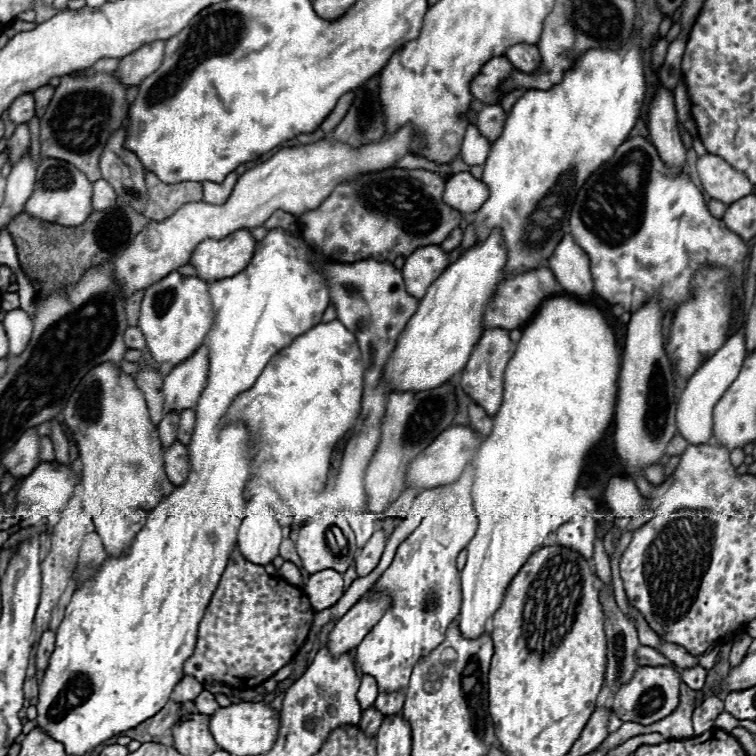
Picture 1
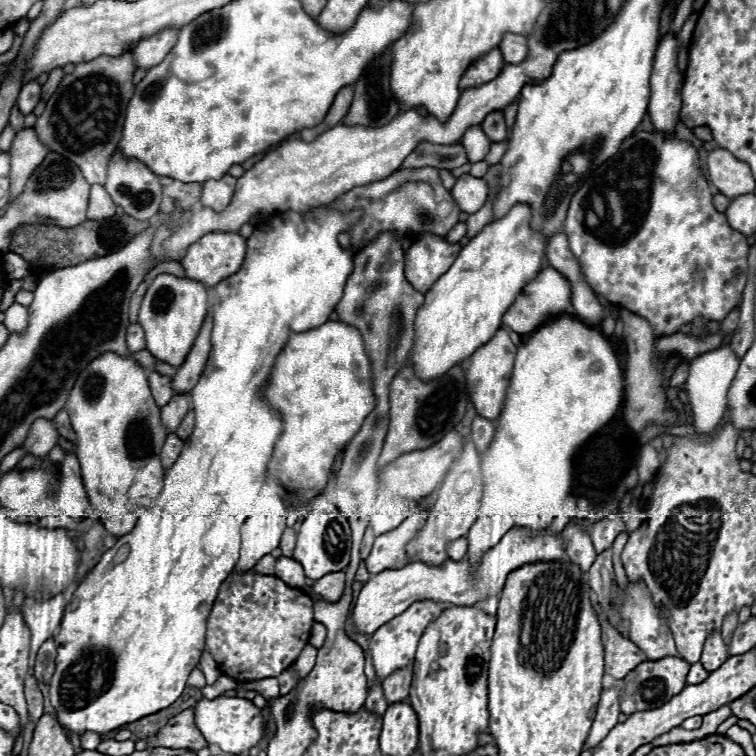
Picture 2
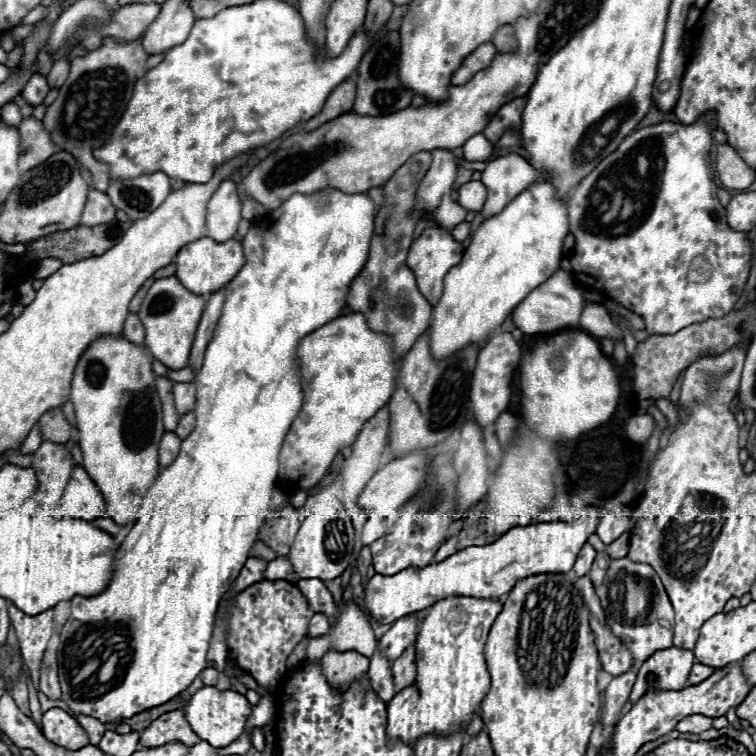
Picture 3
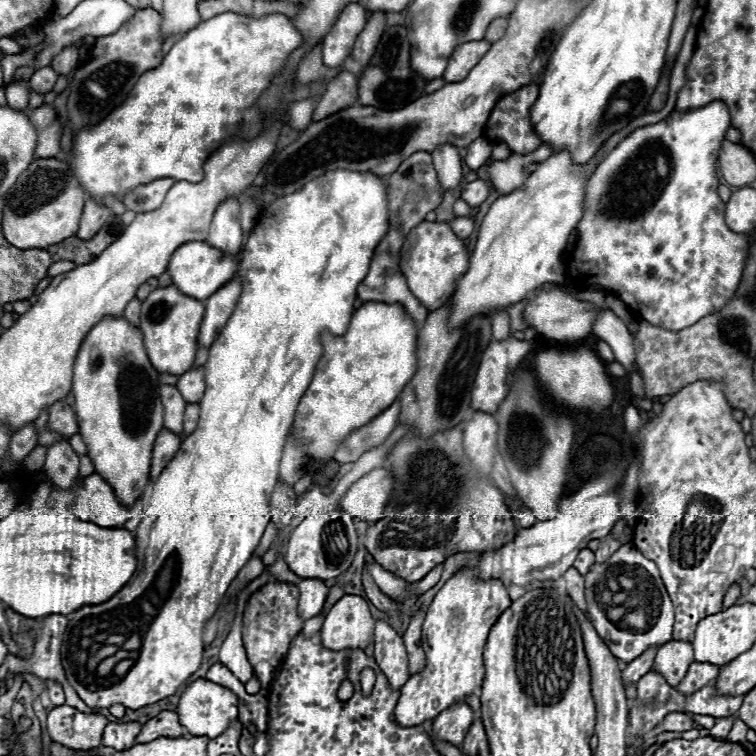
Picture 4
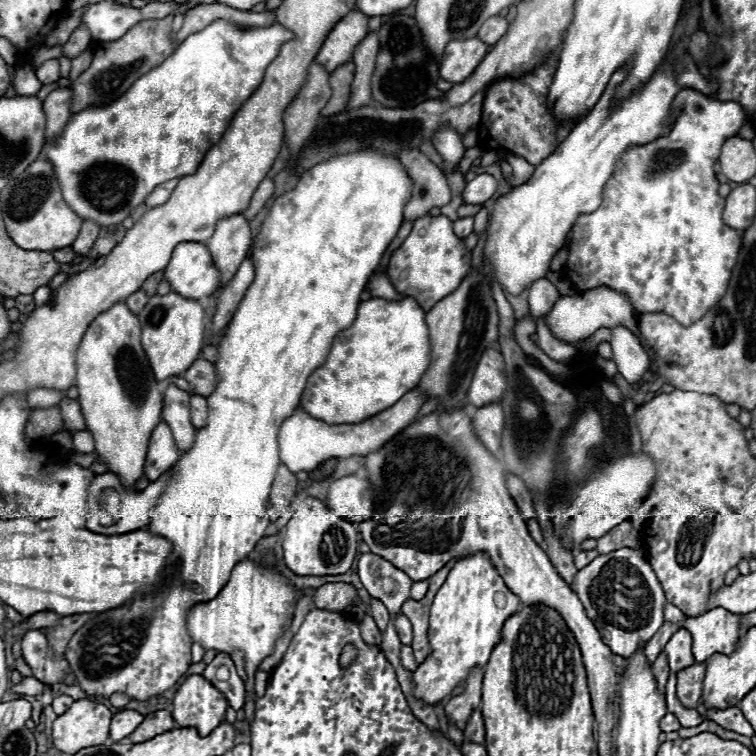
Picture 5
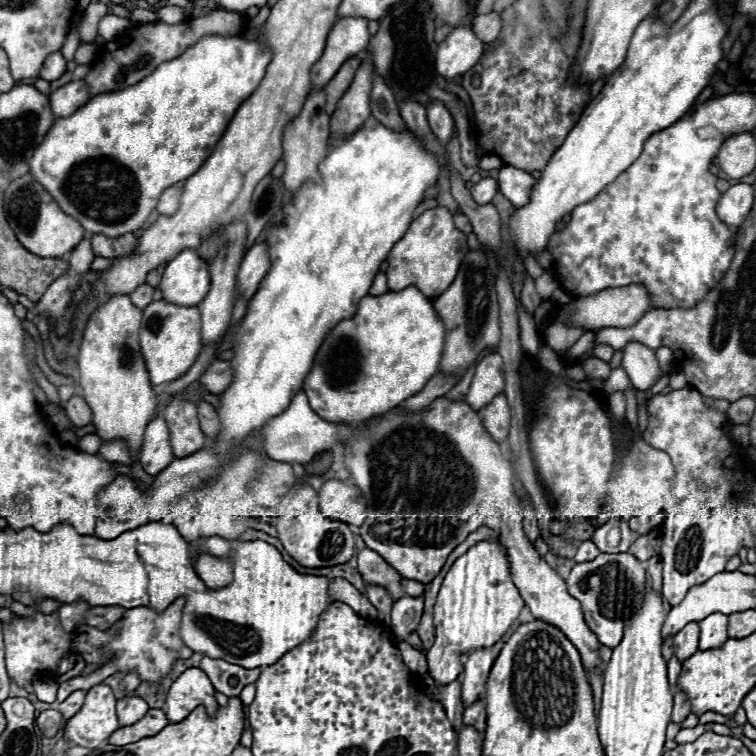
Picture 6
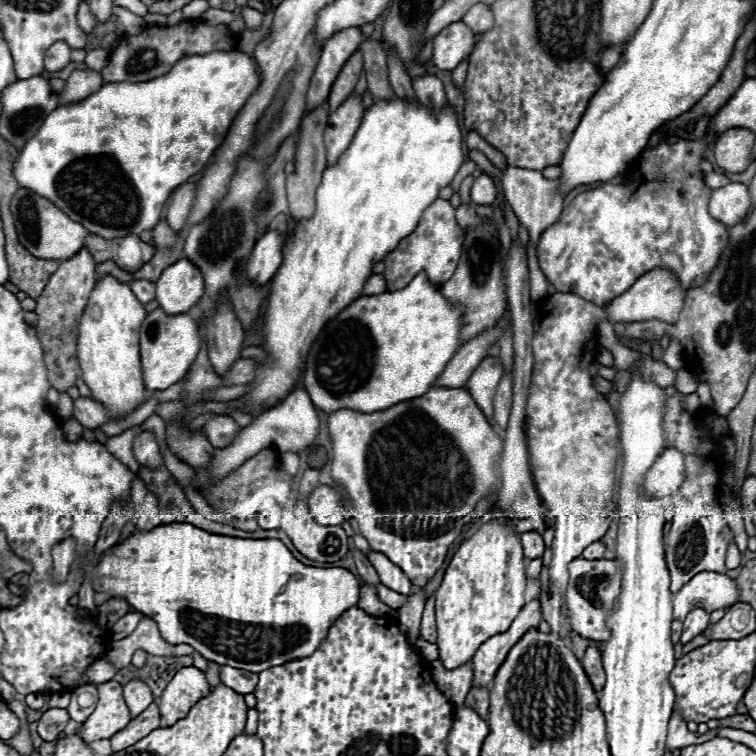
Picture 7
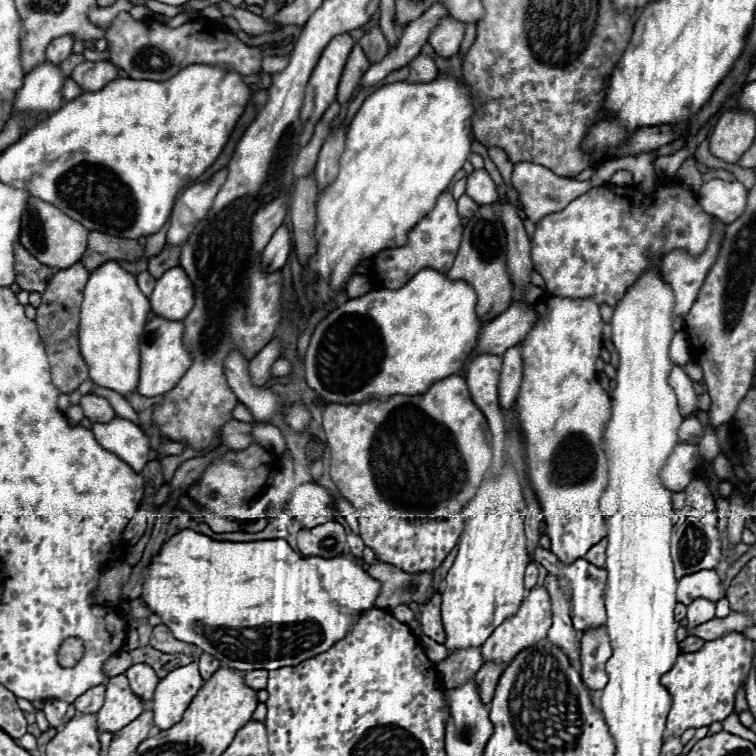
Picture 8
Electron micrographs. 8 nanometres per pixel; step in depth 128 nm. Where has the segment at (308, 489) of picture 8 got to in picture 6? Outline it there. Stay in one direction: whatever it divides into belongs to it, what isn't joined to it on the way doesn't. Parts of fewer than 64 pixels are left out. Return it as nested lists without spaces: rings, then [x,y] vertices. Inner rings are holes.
[[[328,480],[318,494],[320,512],[332,520],[360,526],[366,518],[366,506],[360,500],[358,486],[342,480]]]

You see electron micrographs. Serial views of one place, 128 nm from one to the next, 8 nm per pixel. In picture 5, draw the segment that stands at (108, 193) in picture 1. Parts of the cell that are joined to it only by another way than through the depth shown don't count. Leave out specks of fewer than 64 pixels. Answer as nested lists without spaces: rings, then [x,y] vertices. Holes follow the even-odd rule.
[[[84,220],[82,228],[80,228],[80,234],[74,240],[72,248],[76,248],[76,252],[80,252],[80,254],[88,252],[88,248],[92,248],[98,232],[100,232],[100,224],[96,224],[94,220]]]

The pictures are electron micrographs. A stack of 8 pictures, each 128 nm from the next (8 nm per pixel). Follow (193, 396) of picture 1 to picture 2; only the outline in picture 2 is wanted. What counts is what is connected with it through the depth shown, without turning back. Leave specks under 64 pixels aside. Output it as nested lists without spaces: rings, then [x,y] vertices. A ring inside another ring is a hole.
[[[212,314],[206,316],[190,354],[186,356],[184,364],[176,370],[176,376],[172,378],[172,388],[176,394],[186,394],[198,384],[210,356],[210,330],[212,330]]]

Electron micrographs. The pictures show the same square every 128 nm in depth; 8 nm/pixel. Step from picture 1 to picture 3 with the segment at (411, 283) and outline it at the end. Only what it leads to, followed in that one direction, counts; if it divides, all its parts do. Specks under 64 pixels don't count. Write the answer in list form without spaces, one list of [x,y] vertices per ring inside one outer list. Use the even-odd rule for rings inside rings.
[[[426,228],[422,236],[410,246],[406,264],[416,276],[418,290],[430,304],[440,300],[442,280],[448,268],[462,260],[462,254],[464,246],[442,228]]]

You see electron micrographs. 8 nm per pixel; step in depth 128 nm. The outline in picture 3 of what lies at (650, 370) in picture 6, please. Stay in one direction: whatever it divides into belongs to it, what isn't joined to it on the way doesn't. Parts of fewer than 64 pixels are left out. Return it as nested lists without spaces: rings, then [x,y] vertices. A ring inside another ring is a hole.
[[[586,302],[584,308],[582,308],[582,316],[580,316],[580,328],[586,330],[588,334],[596,336],[596,338],[620,338],[622,336],[622,330],[610,320],[608,312],[604,306],[600,304],[592,304],[592,302]]]

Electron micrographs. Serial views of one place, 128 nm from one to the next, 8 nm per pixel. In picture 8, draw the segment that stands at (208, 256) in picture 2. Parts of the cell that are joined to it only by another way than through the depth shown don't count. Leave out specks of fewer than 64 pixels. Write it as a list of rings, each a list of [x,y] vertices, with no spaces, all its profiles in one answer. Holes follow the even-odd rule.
[[[180,266],[170,268],[156,280],[150,304],[152,310],[166,320],[182,320],[188,316],[194,304],[194,286]]]

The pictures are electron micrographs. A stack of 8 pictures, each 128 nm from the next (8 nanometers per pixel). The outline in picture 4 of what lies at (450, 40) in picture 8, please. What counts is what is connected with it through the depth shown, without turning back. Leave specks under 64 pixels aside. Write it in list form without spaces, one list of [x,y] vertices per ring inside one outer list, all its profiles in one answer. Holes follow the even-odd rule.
[[[480,40],[480,42],[468,42],[456,48],[452,54],[452,60],[448,62],[448,68],[444,72],[446,82],[460,82],[468,76],[468,72],[482,60],[482,56],[490,50],[490,42]]]

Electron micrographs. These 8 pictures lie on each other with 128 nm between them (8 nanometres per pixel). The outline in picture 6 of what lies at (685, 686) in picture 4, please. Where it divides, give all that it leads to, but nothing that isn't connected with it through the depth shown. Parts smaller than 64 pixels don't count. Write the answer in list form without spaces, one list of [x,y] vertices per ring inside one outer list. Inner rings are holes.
[[[678,690],[678,692],[674,694],[674,712],[672,712],[672,720],[674,720],[676,724],[682,724],[682,720],[684,720],[688,714],[690,714],[688,696],[686,696],[686,692]]]

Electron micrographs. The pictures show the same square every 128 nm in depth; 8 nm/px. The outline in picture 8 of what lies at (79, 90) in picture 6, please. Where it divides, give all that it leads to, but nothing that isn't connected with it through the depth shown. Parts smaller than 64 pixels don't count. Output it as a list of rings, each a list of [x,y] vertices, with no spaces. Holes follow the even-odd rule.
[[[84,62],[78,64],[70,78],[84,90],[84,92],[96,92],[108,82],[118,78],[118,68],[110,62]]]

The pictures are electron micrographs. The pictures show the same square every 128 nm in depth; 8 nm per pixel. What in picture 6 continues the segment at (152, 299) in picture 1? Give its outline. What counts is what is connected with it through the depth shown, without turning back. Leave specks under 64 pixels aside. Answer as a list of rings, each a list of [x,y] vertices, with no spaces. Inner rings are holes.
[[[158,300],[158,302],[150,302],[144,308],[142,328],[140,328],[140,346],[150,372],[150,382],[154,386],[176,380],[190,370],[190,366],[194,364],[194,360],[202,350],[200,330],[202,330],[200,310],[196,306],[178,306],[166,300]]]

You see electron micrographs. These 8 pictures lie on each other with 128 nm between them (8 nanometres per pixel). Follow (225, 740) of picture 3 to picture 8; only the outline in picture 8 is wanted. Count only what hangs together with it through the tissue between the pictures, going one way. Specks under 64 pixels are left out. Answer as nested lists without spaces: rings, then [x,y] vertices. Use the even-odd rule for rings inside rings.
[[[196,662],[172,670],[162,682],[158,682],[154,692],[154,724],[160,730],[168,730],[178,724],[202,686],[204,680]]]

